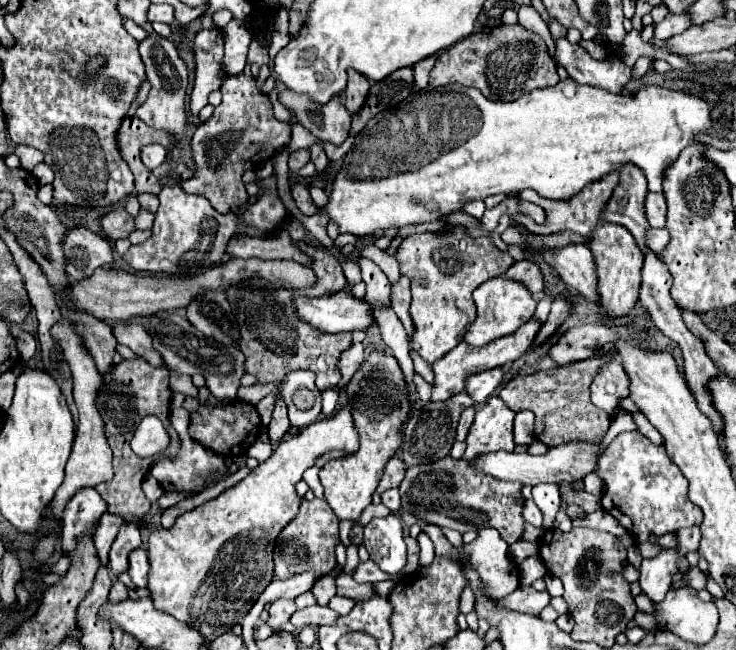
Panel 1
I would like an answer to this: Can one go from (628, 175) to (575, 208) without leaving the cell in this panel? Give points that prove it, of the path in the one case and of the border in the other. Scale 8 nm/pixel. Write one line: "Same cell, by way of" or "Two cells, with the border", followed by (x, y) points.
Two cells, with the border (601, 222), (600, 215), (602, 209), (605, 207), (606, 201), (609, 201), (610, 193), (613, 193), (615, 186), (617, 186), (618, 184), (618, 171)

